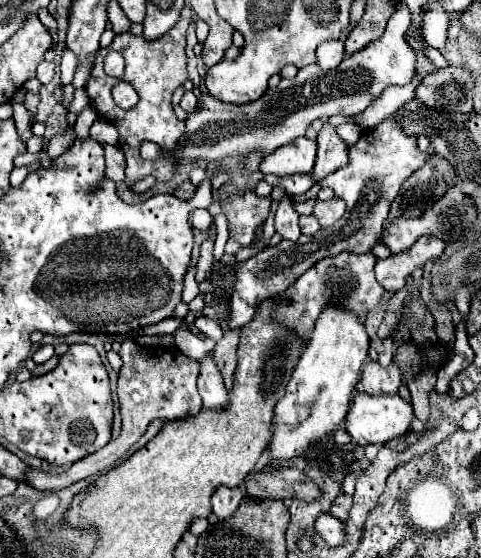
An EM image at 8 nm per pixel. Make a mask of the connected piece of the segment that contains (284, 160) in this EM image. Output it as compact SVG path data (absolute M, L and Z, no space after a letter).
M300 138L284 148L278 148L272 156L264 158L260 170L264 174L292 176L292 174L310 174L316 164L316 142Z

